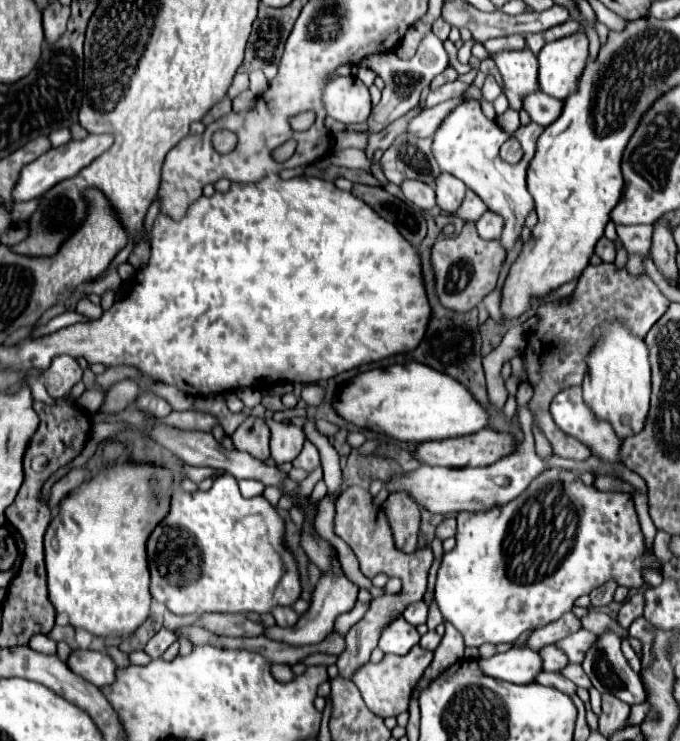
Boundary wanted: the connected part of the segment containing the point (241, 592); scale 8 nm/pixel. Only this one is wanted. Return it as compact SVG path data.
M221 474L207 492L175 492L169 516L153 530L147 542L151 596L173 614L193 612L257 612L267 614L273 606L293 606L303 592L295 556L285 546L285 522L263 498L243 498L237 480Z

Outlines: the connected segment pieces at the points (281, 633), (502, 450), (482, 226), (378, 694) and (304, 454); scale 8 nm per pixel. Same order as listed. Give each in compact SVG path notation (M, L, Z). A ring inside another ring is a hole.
M337 554L331 556L331 568L321 572L321 580L315 586L313 592L313 604L309 606L309 610L299 618L299 622L293 628L281 628L281 626L273 626L273 628L265 628L263 636L277 640L277 642L285 642L289 646L307 646L307 644L319 644L321 640L325 640L325 636L329 636L333 632L333 624L335 618L343 612L349 612L355 606L357 600L357 586L345 576L345 572L341 570L341 562L337 558Z
M481 430L473 436L459 436L457 440L433 440L417 444L413 456L417 462L425 462L429 466L447 466L447 468L465 468L465 466L489 466L499 458L511 454L515 450L515 442L511 434Z
M489 210L477 220L477 230L485 240L497 238L501 234L501 228L503 228L501 216L497 216L495 212L489 212Z
M413 646L409 650L409 654L405 656L397 656L397 654L385 654L385 658L379 662L379 664L365 664L363 668L359 668L359 672L355 672L355 676L351 678L355 682L355 686L359 688L367 708L381 716L381 718L387 718L387 716L399 716L401 712L407 712L407 706L409 706L409 698L411 698L411 692L415 688L415 684L421 680L425 668L431 664L433 660L433 652L429 650L423 650L421 646Z
M309 440L305 442L301 454L293 460L293 466L303 468L303 470L307 470L307 472L313 472L317 466L321 466L321 462L319 462L319 452L317 452L317 448L315 448Z

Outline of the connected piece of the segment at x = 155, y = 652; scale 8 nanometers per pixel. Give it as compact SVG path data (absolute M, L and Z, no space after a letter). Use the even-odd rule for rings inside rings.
M161 628L161 630L147 642L145 652L147 652L151 658L159 658L175 640L177 640L177 638L175 638L175 634L173 634L171 630Z

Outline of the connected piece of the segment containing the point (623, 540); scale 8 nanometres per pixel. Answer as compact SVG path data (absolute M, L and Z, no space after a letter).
M559 468L545 470L521 496L517 496L517 500L513 500L513 504L505 504L505 508L457 514L455 540L455 548L443 554L437 572L435 600L443 618L463 634L465 646L477 648L485 642L511 644L525 630L543 628L559 620L573 608L579 596L589 594L609 580L625 588L643 588L647 584L643 580L647 568L663 572L661 560L655 556L653 548L645 544L633 496L623 492L601 492L595 486L583 484L579 474Z

